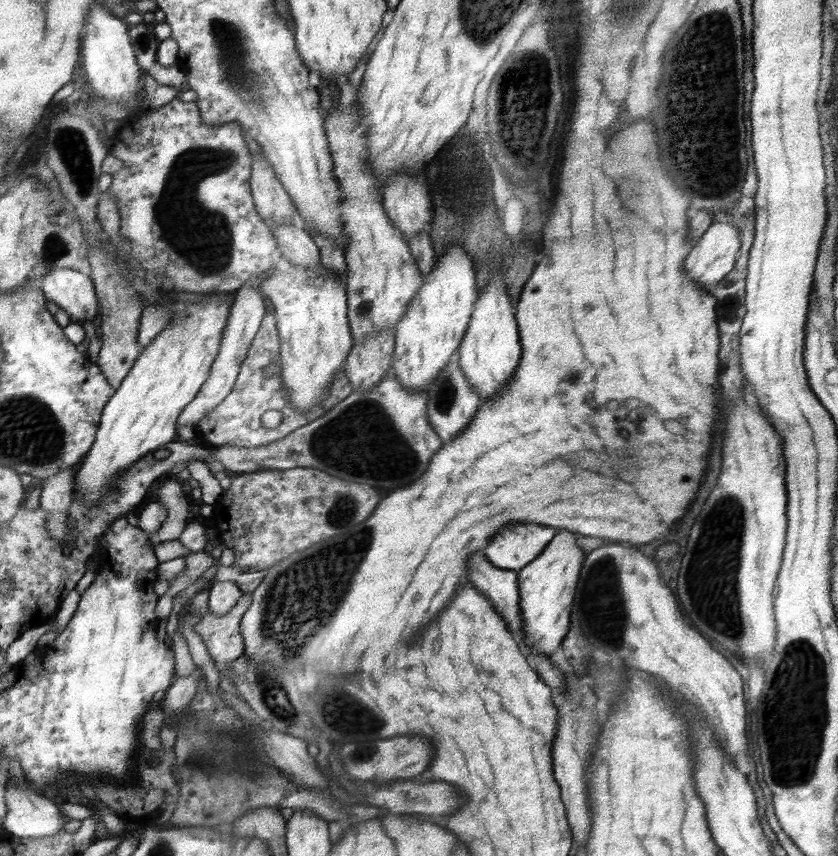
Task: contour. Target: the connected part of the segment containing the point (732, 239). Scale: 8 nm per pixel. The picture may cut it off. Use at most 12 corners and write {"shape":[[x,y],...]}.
{"shape":[[712,222],[684,260],[709,290],[734,268],[736,225]]}

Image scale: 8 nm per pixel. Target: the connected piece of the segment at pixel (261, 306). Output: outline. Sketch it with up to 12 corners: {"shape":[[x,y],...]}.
{"shape":[[269,270],[234,292],[206,382],[180,412],[193,427],[232,390],[266,314],[258,288]]}

